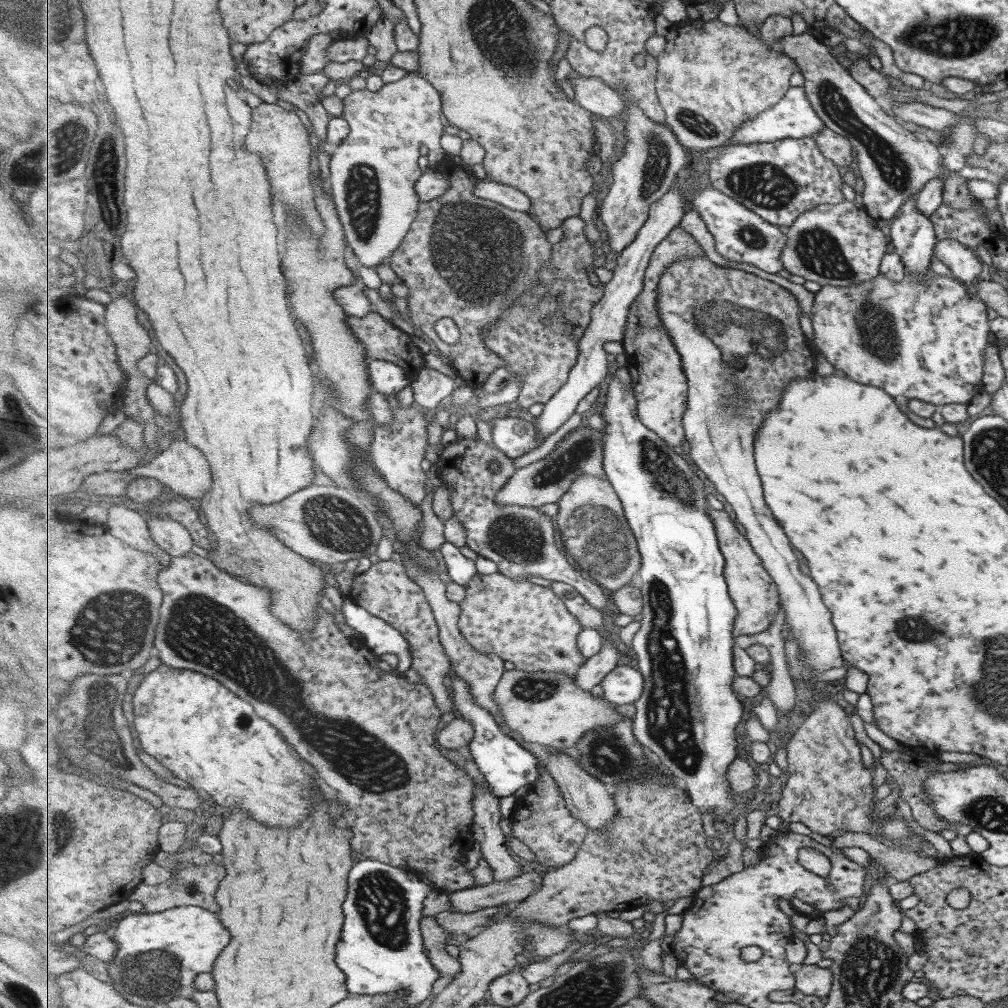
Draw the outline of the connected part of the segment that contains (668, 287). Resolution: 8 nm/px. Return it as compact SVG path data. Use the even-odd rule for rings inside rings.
M701 255L681 257L669 265L660 278L658 308L661 322L680 351L684 371L688 375L690 392L684 428L690 446L690 458L732 506L735 520L743 526L745 536L752 542L769 574L778 584L787 628L802 648L801 658L805 660L804 654L807 653L809 666L813 666L817 674L829 668L843 667L843 660L839 656L839 640L835 640L836 631L828 607L820 597L819 587L801 572L795 548L789 544L785 530L779 526L773 512L765 504L761 476L755 466L755 434L763 424L763 416L767 410L779 406L783 392L797 377L813 375L813 352L805 344L805 336L799 324L801 308L797 298L775 282L745 270L719 266L706 255Z

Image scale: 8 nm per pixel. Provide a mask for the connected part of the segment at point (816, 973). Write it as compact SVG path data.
M801 964L793 971L795 988L806 995L819 998L828 995L832 974L828 968L817 967L816 964Z

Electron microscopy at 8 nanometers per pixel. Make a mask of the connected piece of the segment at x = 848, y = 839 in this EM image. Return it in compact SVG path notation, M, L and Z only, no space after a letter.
M846 831L842 835L834 837L832 845L837 849L858 847L868 853L874 862L885 869L890 878L897 882L905 882L907 878L927 872L939 864L939 859L927 856L918 856L909 850L899 850L893 846L887 846L878 840L872 839L865 832Z

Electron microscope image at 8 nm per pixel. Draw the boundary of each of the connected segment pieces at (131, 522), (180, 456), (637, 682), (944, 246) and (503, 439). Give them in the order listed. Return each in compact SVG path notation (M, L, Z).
M119 504L116 507L111 506L108 510L107 524L116 533L116 537L129 542L133 548L160 555L160 563L164 568L173 562L173 556L161 550L155 539L148 537L147 524L145 524L143 516Z
M185 437L176 438L162 453L156 456L148 465L129 469L131 474L138 474L154 478L168 486L175 494L181 494L189 498L203 498L213 486L213 475L211 466L201 461L203 452L195 448Z
M627 664L617 666L601 682L606 699L619 705L637 702L644 693L644 684L643 673Z
M936 238L934 256L947 266L953 276L963 283L970 284L973 278L981 276L981 263L972 249L955 240Z
M495 418L488 421L492 429L492 442L511 459L537 448L544 440L538 438L535 422L521 418Z

